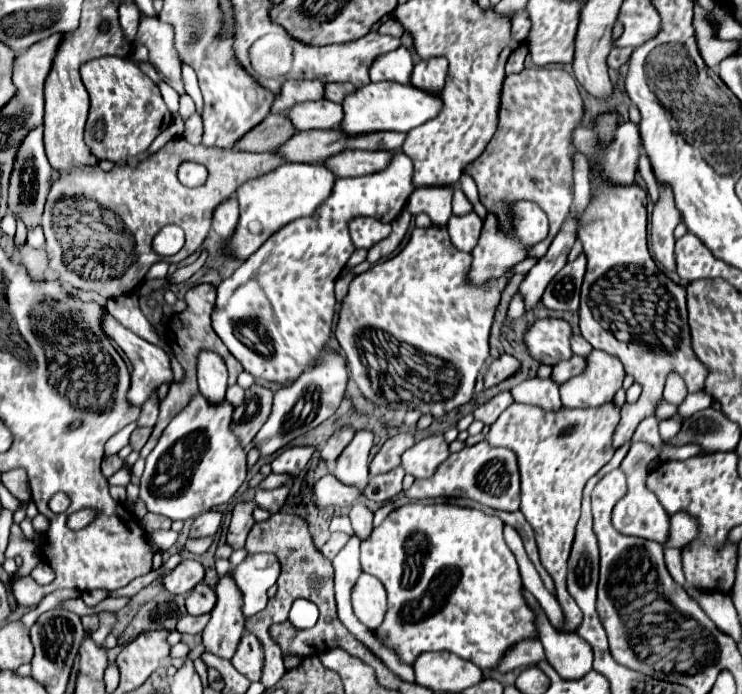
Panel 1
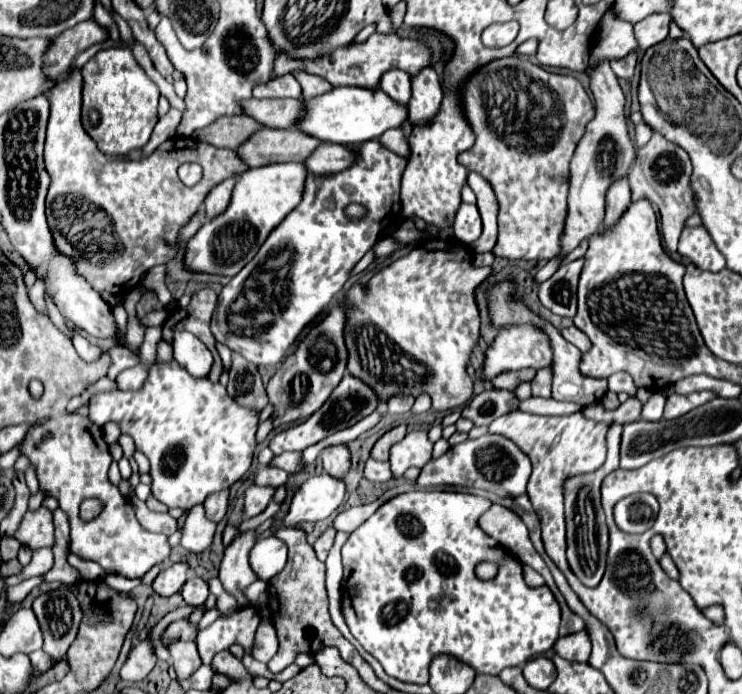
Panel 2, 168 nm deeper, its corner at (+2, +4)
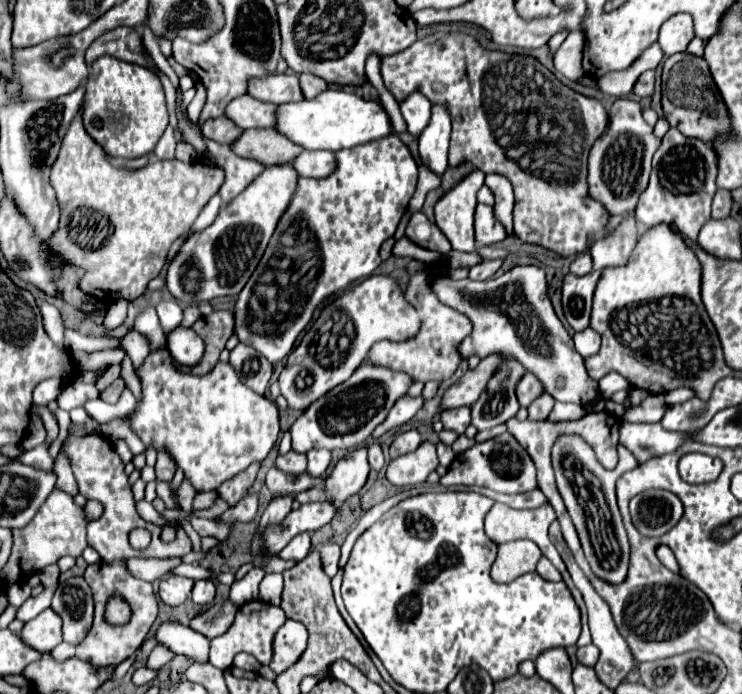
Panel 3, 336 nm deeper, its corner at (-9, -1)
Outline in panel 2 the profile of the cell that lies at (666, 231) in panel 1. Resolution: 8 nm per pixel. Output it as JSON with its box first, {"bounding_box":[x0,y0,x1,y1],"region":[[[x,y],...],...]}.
{"bounding_box":[629,133,695,255],"region":[[[653,133],[651,141],[643,149],[637,151],[635,165],[629,171],[631,187],[635,183],[633,191],[645,191],[645,197],[651,203],[657,203],[657,209],[661,213],[661,237],[663,237],[665,251],[669,255],[675,255],[675,251],[677,251],[677,241],[685,227],[685,219],[695,213],[693,193],[689,187],[689,175],[691,175],[691,161],[687,157],[687,153],[681,147],[669,143],[659,133]]]}

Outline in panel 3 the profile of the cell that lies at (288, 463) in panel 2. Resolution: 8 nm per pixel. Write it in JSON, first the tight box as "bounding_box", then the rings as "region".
{"bounding_box":[308,450,332,476],"region":[[[312,450],[308,452],[308,472],[312,476],[322,476],[326,472],[326,468],[332,462],[332,452],[330,450]]]}

